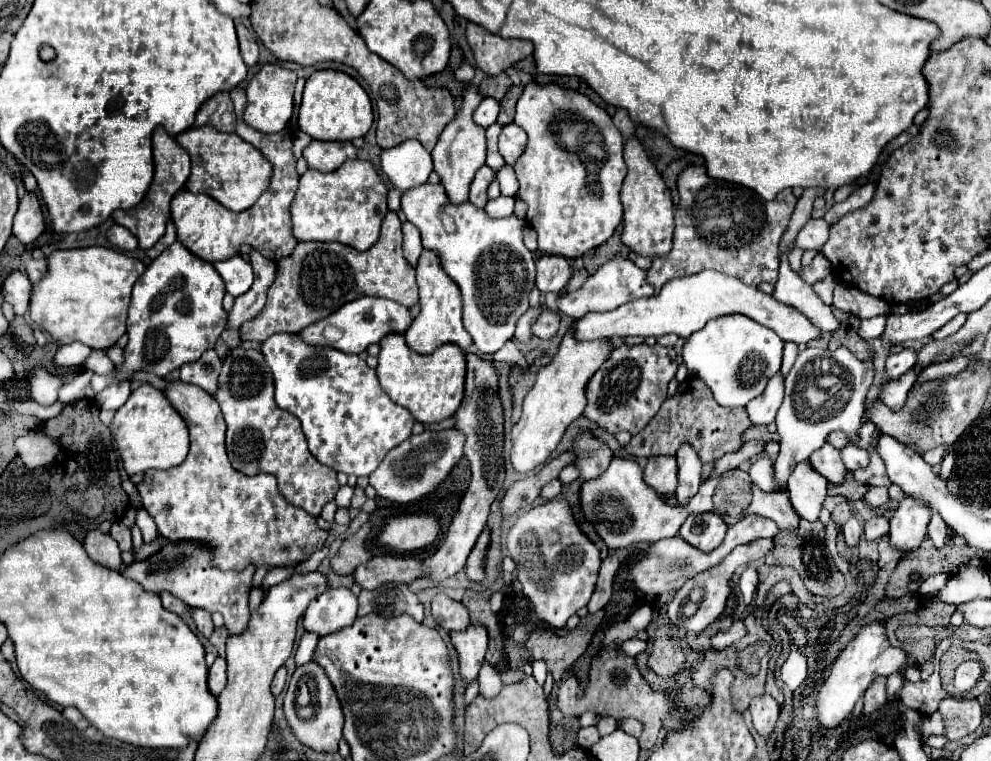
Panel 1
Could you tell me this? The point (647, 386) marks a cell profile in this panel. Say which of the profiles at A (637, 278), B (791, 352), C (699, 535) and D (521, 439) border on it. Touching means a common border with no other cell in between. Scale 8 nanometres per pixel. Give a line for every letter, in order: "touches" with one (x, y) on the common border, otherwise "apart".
A: apart
B: apart
C: apart
D: touches (590, 378)

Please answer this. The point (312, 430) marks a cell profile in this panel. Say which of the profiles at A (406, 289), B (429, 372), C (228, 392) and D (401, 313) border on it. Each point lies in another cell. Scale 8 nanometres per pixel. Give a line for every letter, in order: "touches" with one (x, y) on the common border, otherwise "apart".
A: touches (279, 332)
B: touches (390, 398)
C: touches (293, 415)
D: touches (326, 344)

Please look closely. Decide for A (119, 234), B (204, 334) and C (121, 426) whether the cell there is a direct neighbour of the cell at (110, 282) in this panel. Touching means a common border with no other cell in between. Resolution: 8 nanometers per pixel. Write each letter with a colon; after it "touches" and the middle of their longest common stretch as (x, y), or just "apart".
A: touches (118, 249)
B: touches (130, 299)
C: apart

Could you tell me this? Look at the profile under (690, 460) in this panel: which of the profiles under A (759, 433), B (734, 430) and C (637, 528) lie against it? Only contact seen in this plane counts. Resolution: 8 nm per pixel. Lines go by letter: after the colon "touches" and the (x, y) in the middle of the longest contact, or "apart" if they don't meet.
A: apart
B: touches (692, 448)
C: touches (692, 497)

